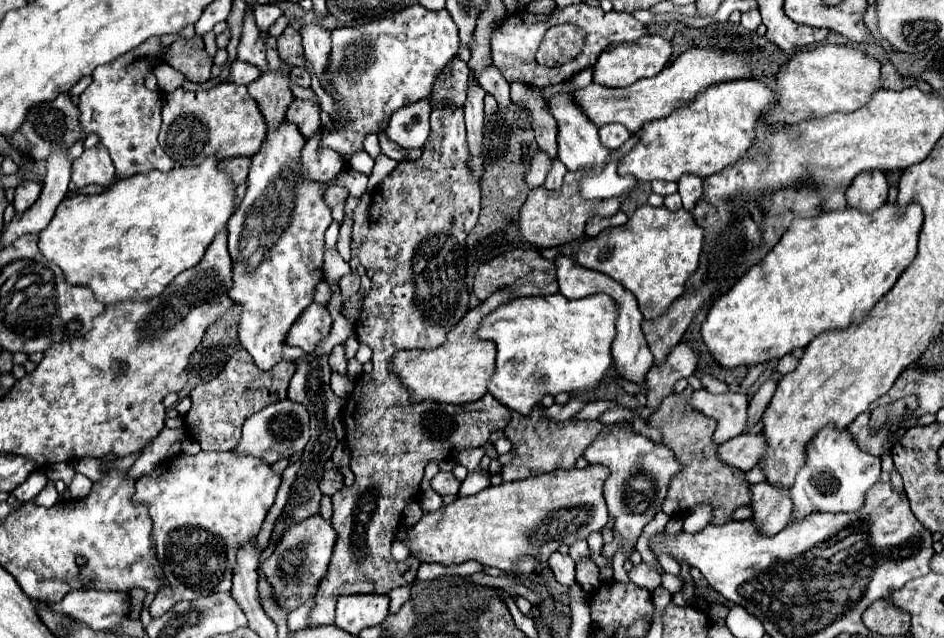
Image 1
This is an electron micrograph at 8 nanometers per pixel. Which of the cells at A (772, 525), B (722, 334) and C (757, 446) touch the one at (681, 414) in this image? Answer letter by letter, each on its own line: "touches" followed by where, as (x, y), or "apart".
A: touches (750, 494)
B: apart
C: touches (726, 463)

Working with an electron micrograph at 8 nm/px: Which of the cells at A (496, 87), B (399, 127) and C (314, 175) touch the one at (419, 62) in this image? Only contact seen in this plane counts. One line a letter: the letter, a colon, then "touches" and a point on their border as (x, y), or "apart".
A: apart
B: touches (403, 106)
C: touches (332, 150)

